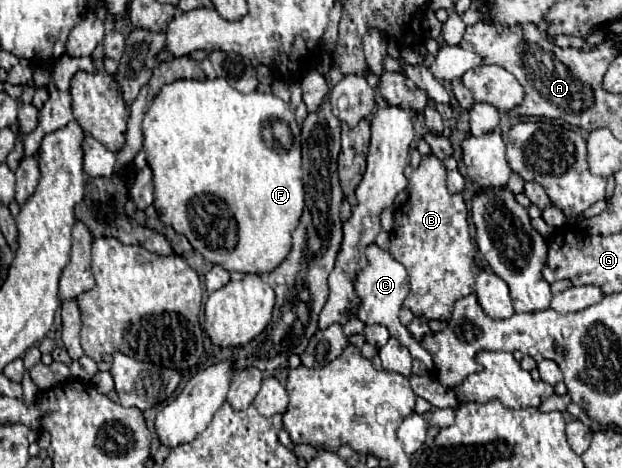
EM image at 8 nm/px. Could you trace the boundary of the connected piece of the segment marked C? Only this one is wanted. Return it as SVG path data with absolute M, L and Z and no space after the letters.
M371 244L365 248L369 266L365 270L359 272L357 280L355 280L355 290L357 296L361 298L361 306L355 310L355 318L363 320L365 324L383 324L387 326L389 334L395 336L403 346L407 346L411 350L413 356L413 374L417 376L429 376L433 372L433 360L429 356L427 350L423 350L419 346L419 342L415 342L415 338L409 334L409 330L399 322L399 310L403 306L405 296L409 294L409 276L403 264L399 264L389 252L381 250L379 246Z

